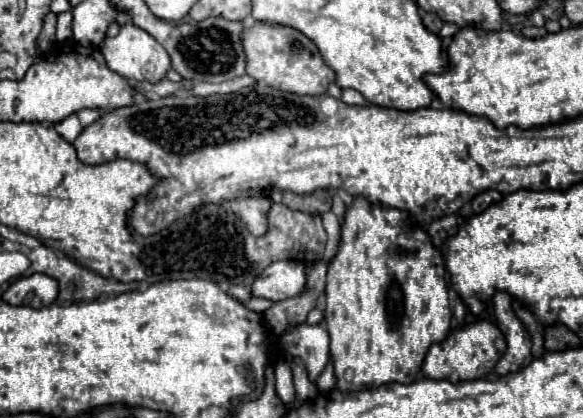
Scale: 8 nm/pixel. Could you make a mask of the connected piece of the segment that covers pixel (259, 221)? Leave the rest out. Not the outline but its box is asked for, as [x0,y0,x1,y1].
[229,196,271,236]

